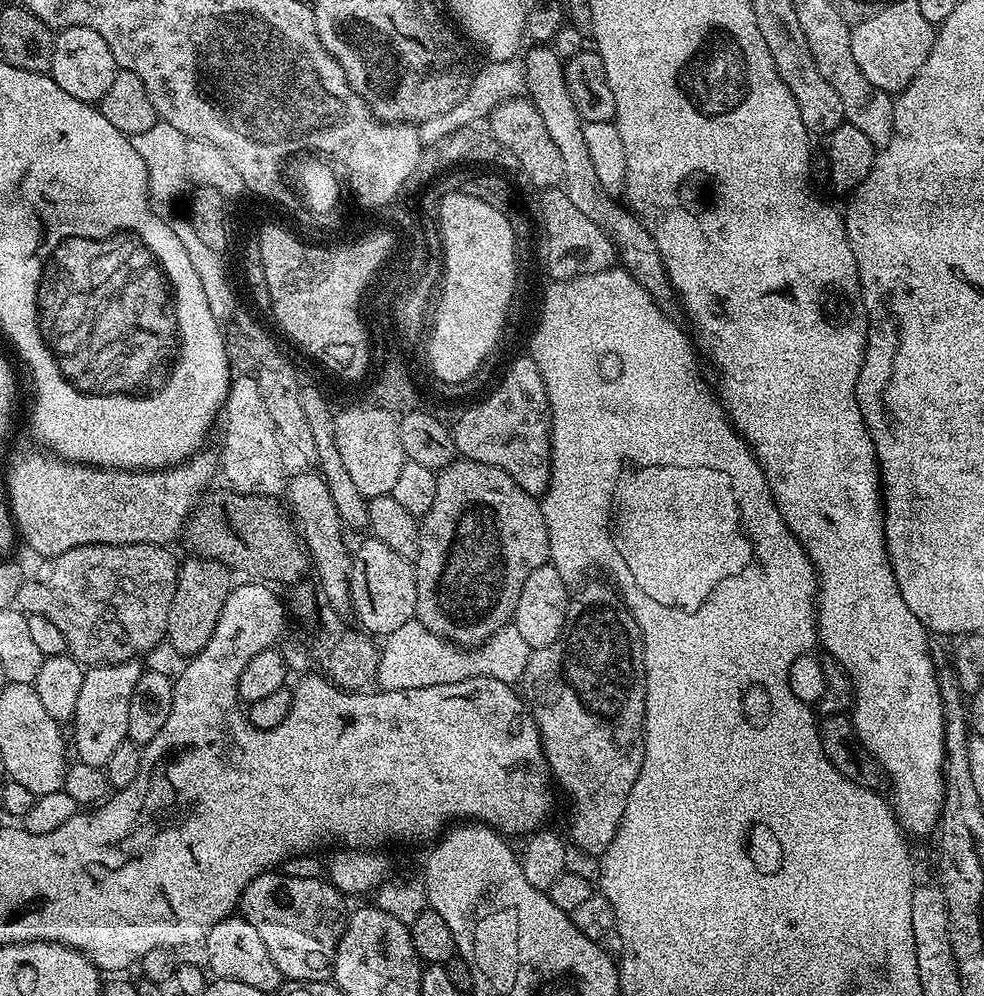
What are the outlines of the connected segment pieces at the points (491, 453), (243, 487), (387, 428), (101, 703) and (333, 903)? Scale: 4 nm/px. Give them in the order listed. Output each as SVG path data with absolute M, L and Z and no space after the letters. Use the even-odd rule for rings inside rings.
M520 360L508 374L504 386L487 404L473 403L455 419L458 426L451 436L455 451L463 459L494 466L510 474L526 494L543 497L552 473L552 410L533 364Z
M238 374L233 377L222 409L227 424L218 462L221 475L225 476L231 491L274 498L285 491L288 469L284 464L276 422L261 386L261 381L255 375Z
M348 412L340 417L338 454L342 454L342 462L346 462L346 470L365 496L386 496L394 490L394 481L406 459L399 438L398 420L393 413L384 415L383 412Z
M128 660L124 664L106 664L106 665L98 665L96 667L89 667L87 671L84 673L84 677L82 678L82 691L78 694L78 710L74 714L74 718L70 722L70 729L72 728L72 736L70 732L70 740L76 743L76 756L75 759L79 761L79 763L85 764L86 766L94 766L95 768L104 768L110 762L110 754L114 754L114 750L118 745L120 745L123 740L128 739L127 734L127 723L129 721L129 709L131 696L135 692L136 684L139 681L140 675L142 673L142 668L139 666L136 660Z
M269 870L246 886L238 905L239 915L244 917L262 938L274 966L278 966L281 977L289 980L328 980L332 975L332 963L336 957L336 947L344 933L346 897L327 879L315 880L312 876L283 876L283 871Z

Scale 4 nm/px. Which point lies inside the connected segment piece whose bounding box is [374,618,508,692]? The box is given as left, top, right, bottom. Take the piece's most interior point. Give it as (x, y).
(412, 658)

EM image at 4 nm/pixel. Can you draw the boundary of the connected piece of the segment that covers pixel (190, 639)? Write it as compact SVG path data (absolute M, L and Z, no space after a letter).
M192 554L189 560L179 565L177 586L174 590L173 605L170 606L169 624L166 644L183 658L191 658L210 642L210 634L214 634L214 626L218 626L218 618L222 614L222 606L226 606L226 598L234 587L233 569L214 562L210 558Z

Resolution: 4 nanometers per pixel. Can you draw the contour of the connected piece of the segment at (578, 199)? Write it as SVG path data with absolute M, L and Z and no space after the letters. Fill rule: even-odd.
M532 46L528 52L528 57L522 60L524 69L524 86L527 99L531 100L538 114L542 114L542 122L546 125L546 134L550 134L554 146L558 146L558 151L562 154L562 166L564 167L564 178L562 187L564 193L594 222L601 226L601 229L611 238L612 244L616 247L616 255L619 263L654 298L658 310L666 314L666 318L680 322L685 319L684 305L680 302L674 286L670 282L668 272L662 262L662 254L650 238L650 230L642 226L642 222L636 213L629 210L623 203L619 204L611 196L609 189L601 184L600 179L594 174L594 162L590 162L590 150L586 146L584 137L585 122L580 119L578 110L575 109L574 99L567 89L566 74L564 73L565 61L560 59L551 46Z

